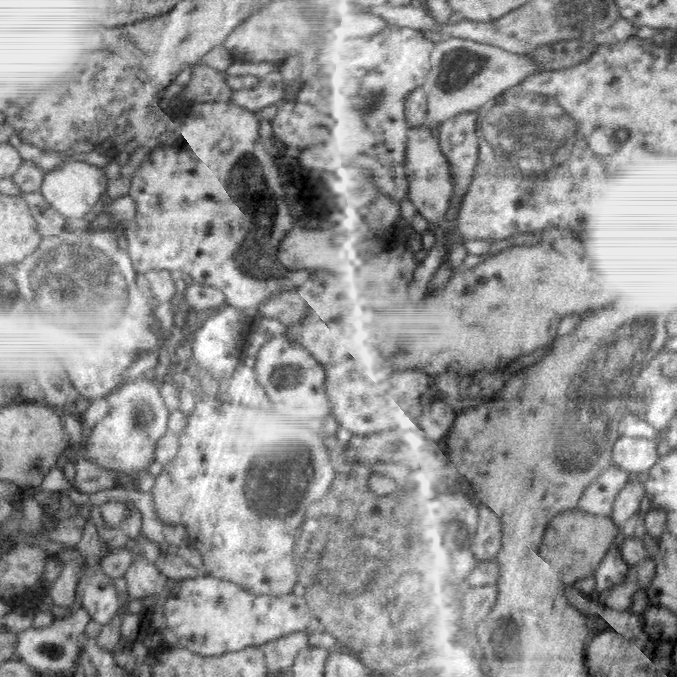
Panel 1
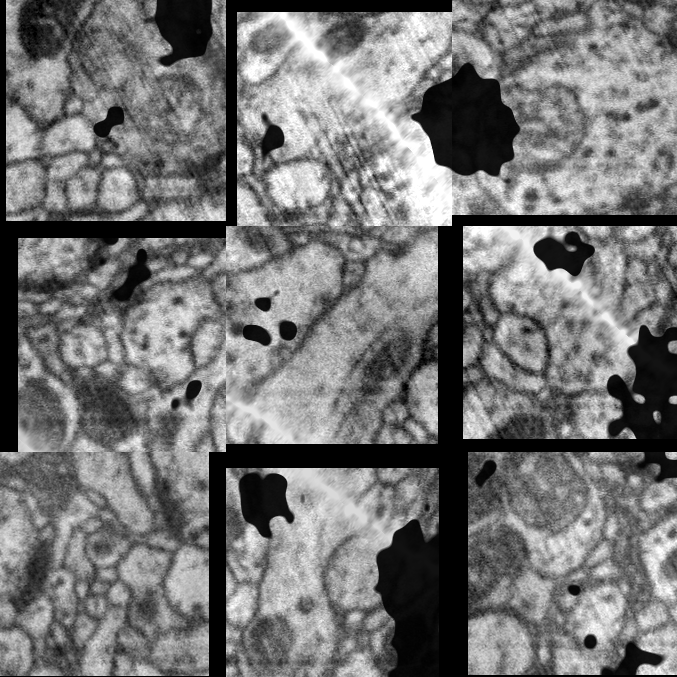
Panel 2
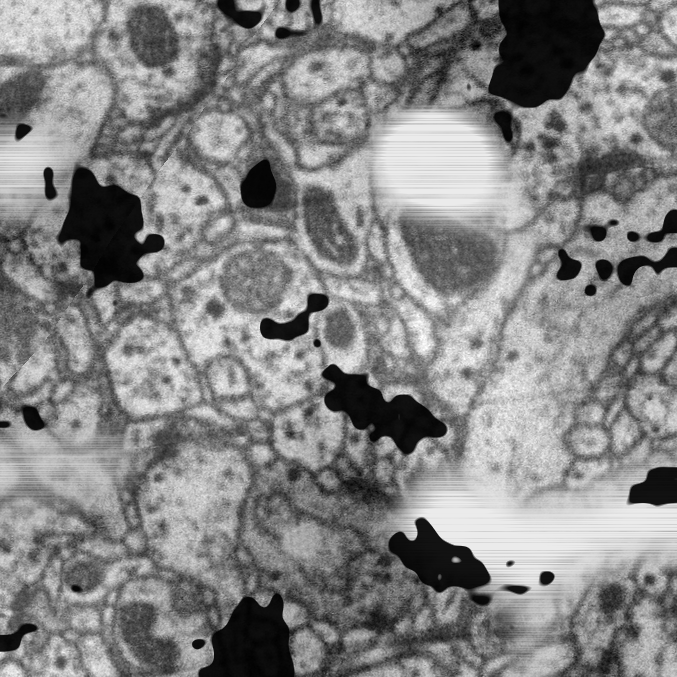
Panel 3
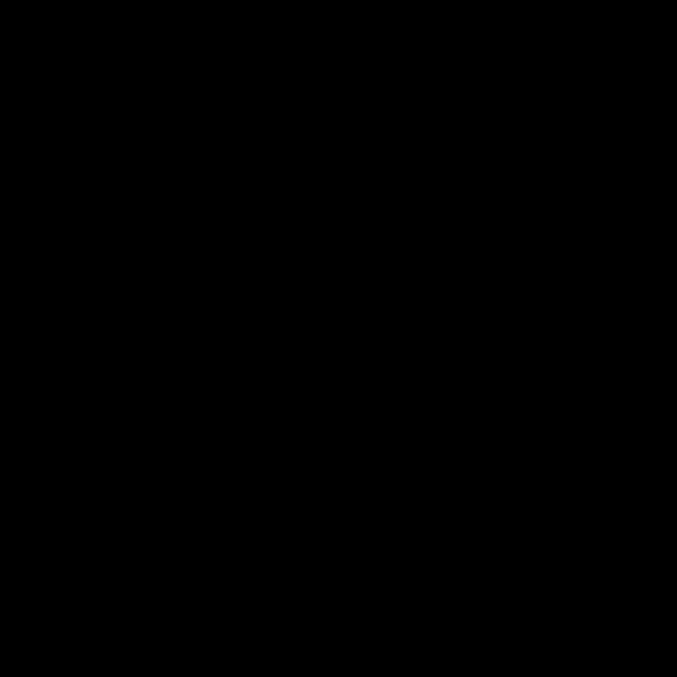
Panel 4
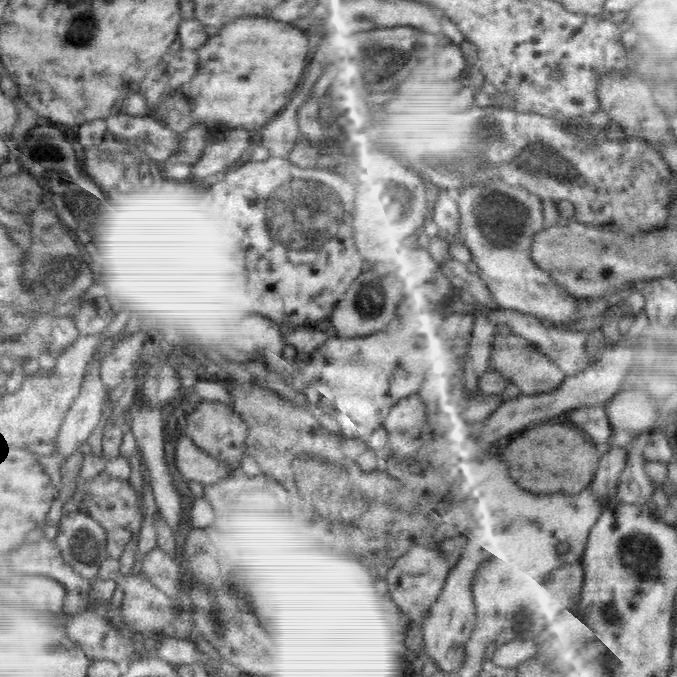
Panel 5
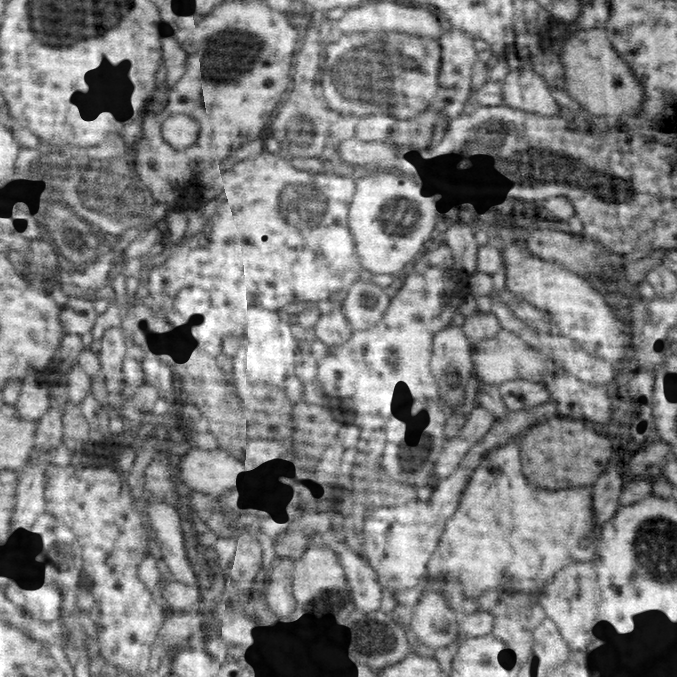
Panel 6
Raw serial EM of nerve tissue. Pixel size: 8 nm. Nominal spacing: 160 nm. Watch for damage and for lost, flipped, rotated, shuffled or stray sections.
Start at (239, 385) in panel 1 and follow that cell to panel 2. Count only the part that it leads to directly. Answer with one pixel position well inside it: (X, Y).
(494, 364)

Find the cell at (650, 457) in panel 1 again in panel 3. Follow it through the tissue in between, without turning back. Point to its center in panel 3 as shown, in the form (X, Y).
(586, 442)

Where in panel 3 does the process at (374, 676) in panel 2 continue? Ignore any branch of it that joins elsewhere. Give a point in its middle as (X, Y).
(552, 658)

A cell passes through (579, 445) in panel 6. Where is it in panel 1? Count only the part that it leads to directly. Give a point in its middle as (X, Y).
(574, 545)

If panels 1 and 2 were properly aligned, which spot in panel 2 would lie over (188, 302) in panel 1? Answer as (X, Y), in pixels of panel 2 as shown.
(654, 510)

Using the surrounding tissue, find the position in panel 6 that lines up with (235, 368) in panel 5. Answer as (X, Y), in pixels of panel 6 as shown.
(214, 381)

